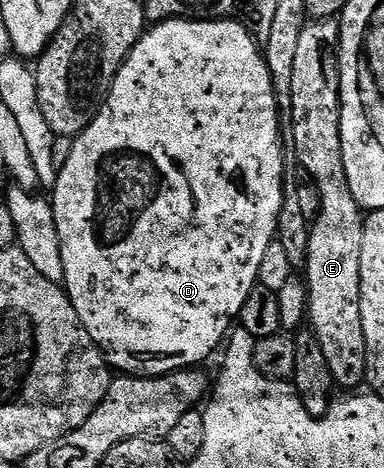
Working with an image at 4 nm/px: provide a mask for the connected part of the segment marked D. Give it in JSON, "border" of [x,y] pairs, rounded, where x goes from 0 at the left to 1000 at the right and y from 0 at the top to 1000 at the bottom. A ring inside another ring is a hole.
{"border":[[[440,38],[430,45],[404,49],[393,60],[378,62],[365,81],[349,94],[349,103],[328,120],[318,145],[297,162],[292,184],[281,190],[281,201],[271,207],[268,222],[260,224],[260,237],[250,241],[240,263],[211,282],[195,288],[188,314],[182,316],[182,342],[146,376],[146,395],[133,400],[130,434],[138,444],[141,470],[148,472],[151,506],[159,513],[159,551],[161,581],[167,583],[167,626],[193,650],[193,667],[203,667],[203,684],[214,684],[214,701],[245,726],[245,735],[271,754],[271,767],[294,793],[310,795],[323,803],[372,803],[378,808],[406,808],[417,799],[448,799],[458,791],[487,791],[492,786],[518,784],[521,774],[531,774],[552,754],[576,746],[578,733],[596,720],[609,690],[622,682],[630,667],[630,650],[641,650],[641,632],[672,609],[677,592],[672,590],[672,564],[682,564],[682,547],[693,541],[693,530],[721,515],[719,489],[724,487],[724,462],[734,427],[740,425],[740,312],[729,306],[729,284],[734,271],[729,265],[729,224],[719,218],[719,199],[703,171],[703,154],[693,145],[680,100],[672,96],[656,71],[625,47],[607,47],[589,38],[557,38],[549,43],[503,43],[497,38]]]}

